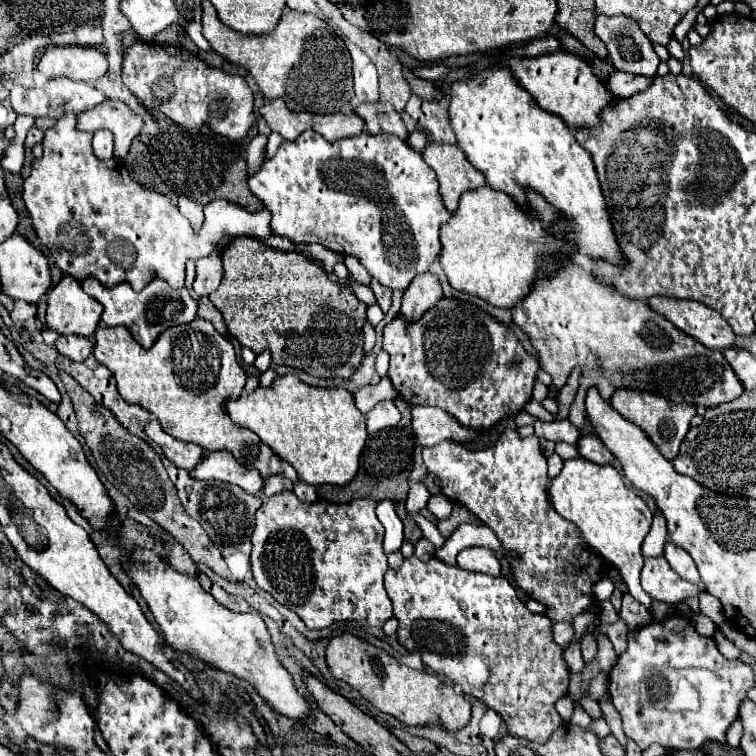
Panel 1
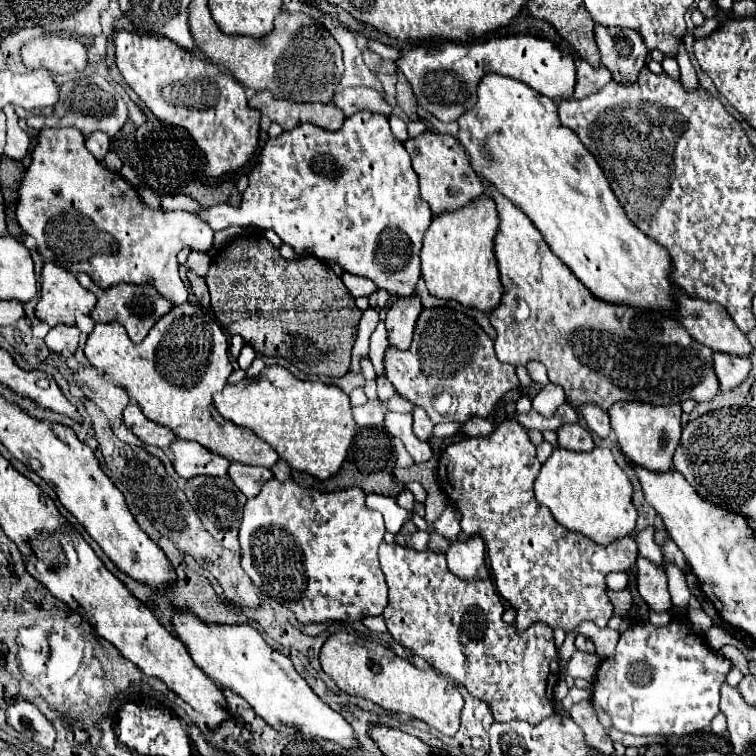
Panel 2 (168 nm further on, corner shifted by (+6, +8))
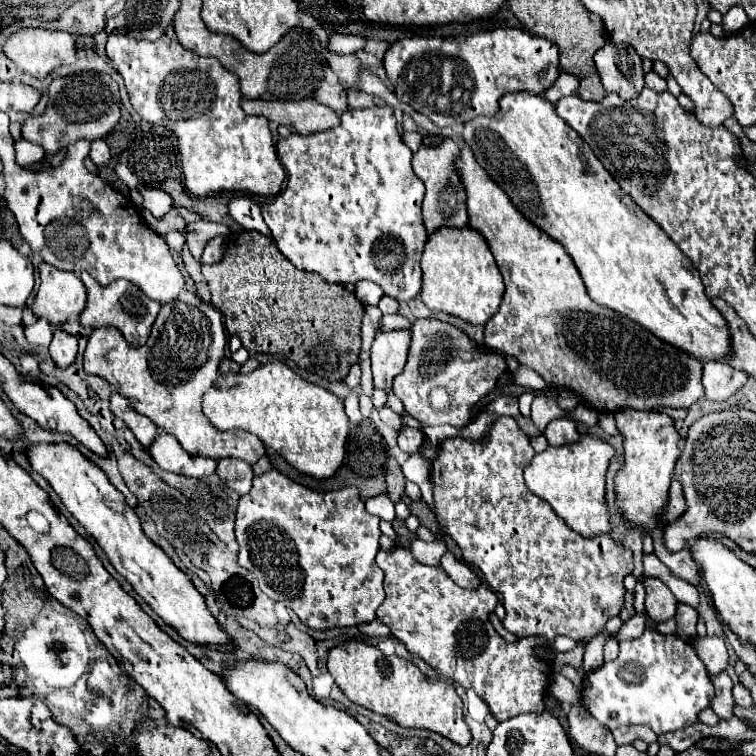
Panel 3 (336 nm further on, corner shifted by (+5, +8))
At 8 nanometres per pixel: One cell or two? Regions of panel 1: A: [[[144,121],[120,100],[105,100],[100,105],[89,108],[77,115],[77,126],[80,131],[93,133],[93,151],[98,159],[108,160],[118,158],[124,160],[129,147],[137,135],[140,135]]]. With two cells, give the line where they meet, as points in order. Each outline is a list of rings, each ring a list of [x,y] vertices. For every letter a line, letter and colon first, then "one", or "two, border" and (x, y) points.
A: two, border (92, 132), (103, 128), (113, 135), (113, 154), (115, 157)

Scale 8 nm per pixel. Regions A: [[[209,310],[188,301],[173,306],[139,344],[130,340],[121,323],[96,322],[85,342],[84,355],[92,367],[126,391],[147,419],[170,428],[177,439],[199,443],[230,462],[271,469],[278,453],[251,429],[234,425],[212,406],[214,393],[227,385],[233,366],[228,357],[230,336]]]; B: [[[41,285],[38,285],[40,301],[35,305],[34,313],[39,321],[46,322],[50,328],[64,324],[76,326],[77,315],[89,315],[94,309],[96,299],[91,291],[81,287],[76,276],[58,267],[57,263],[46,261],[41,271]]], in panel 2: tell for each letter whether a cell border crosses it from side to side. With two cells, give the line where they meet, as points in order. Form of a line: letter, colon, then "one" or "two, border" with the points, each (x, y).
A: one
B: one

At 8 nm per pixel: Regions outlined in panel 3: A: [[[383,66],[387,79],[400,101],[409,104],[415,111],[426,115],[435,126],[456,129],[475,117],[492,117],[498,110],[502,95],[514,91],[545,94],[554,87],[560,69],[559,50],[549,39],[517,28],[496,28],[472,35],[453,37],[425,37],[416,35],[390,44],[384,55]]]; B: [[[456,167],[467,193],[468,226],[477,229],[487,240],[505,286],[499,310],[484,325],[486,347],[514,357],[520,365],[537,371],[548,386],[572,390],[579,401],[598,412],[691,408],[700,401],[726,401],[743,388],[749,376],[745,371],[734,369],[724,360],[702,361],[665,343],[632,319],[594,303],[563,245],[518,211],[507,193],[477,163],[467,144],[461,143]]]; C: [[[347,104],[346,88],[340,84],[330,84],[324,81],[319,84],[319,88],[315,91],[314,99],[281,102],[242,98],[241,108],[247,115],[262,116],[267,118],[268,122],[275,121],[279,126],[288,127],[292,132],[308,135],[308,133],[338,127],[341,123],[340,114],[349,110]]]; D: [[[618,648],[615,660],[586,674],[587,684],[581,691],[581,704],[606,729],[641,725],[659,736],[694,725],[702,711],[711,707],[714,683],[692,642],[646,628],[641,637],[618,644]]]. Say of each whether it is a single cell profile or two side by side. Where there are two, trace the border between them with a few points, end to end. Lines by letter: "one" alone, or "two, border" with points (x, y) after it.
A: one
B: two, border (703, 361), (701, 381), (705, 400)
C: two, border (313, 99), (332, 108), (339, 114)
D: one

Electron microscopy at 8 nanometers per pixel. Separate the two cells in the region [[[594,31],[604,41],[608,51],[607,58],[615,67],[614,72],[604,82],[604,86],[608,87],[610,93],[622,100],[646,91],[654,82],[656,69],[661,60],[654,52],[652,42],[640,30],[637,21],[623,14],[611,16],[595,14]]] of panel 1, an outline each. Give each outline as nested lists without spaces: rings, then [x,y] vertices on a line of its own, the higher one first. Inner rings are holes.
[[[595,14],[594,31],[604,41],[606,50],[608,51],[607,58],[611,60],[615,70],[646,77],[656,76],[656,69],[658,69],[658,64],[661,60],[654,52],[652,42],[640,30],[637,21],[623,14],[611,16]]]
[[[614,70],[609,78],[605,80],[604,86],[612,95],[619,97],[620,100],[628,99],[632,95],[637,95],[641,91],[646,91],[654,82],[653,77],[646,77],[642,75],[633,75],[633,73],[626,73],[625,71]]]

